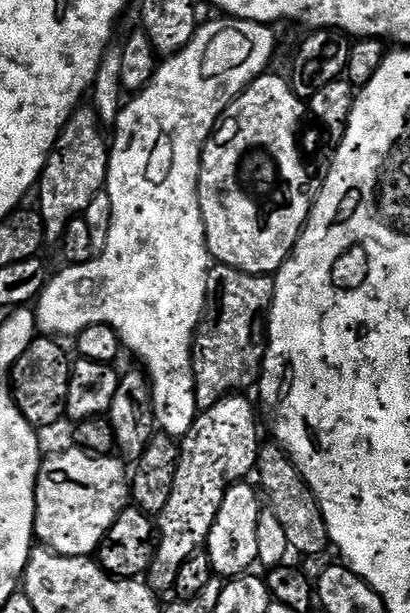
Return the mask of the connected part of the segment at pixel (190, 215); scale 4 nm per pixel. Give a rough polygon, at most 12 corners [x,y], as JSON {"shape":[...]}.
{"shape":[[219,18],[120,107],[108,244],[38,307],[143,352],[155,423],[197,415],[213,267],[203,148],[275,56]]}

